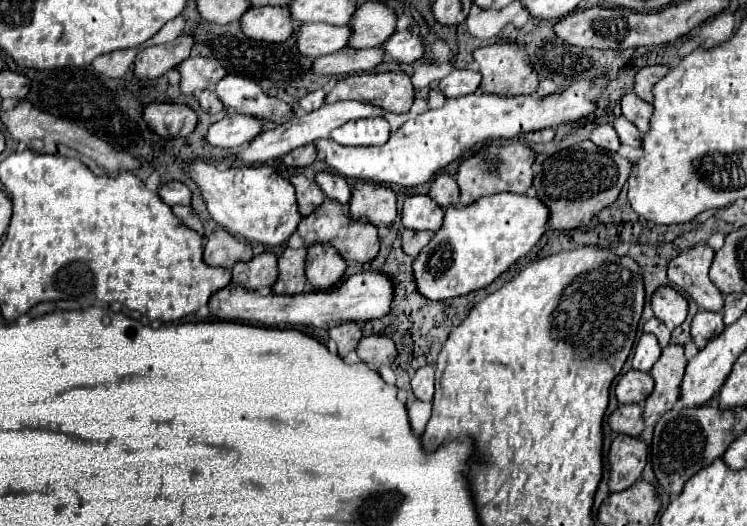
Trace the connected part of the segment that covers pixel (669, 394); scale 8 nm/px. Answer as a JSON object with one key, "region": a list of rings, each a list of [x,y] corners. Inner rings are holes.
{"region":[[[669,344],[667,348],[663,348],[661,358],[651,368],[651,376],[655,380],[655,390],[643,404],[645,418],[651,414],[661,416],[677,404],[685,366],[687,366],[687,358],[683,354],[681,344]]]}

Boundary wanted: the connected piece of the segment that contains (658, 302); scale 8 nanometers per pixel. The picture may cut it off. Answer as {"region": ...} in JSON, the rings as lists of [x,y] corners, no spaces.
{"region":[[[661,286],[653,294],[651,308],[653,308],[655,318],[663,320],[663,324],[667,324],[671,328],[677,328],[687,318],[689,304],[687,304],[687,300],[675,288]]]}

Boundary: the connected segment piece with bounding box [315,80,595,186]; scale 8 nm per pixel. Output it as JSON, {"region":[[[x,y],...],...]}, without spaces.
{"region":[[[591,80],[571,84],[559,96],[517,96],[505,98],[495,94],[473,92],[463,98],[447,100],[443,108],[427,110],[413,120],[407,120],[383,146],[341,146],[333,140],[317,140],[315,146],[325,154],[325,162],[341,176],[357,180],[373,180],[375,184],[419,186],[439,174],[449,162],[457,160],[465,150],[477,144],[487,144],[495,138],[509,140],[525,132],[535,132],[559,124],[571,124],[595,110],[595,104],[585,98]]]}

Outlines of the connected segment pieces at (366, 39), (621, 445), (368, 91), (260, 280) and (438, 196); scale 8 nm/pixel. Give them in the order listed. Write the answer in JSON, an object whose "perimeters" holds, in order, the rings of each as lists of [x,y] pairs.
{"perimeters":[[[[365,2],[357,8],[349,22],[353,36],[349,46],[353,48],[375,48],[385,42],[387,36],[395,32],[397,14],[383,2]]],[[[619,434],[609,450],[611,478],[609,490],[621,492],[627,490],[633,482],[641,478],[641,472],[647,464],[647,444],[641,438]]],[[[403,70],[363,72],[339,80],[327,94],[325,102],[331,104],[339,100],[357,100],[379,106],[387,112],[407,114],[415,100],[415,88]]],[[[267,250],[253,256],[251,262],[239,262],[233,266],[233,282],[247,290],[269,290],[277,280],[277,256]]],[[[439,174],[435,178],[435,182],[431,184],[429,196],[443,208],[459,204],[459,188],[457,188],[455,178],[449,174]]]]}

